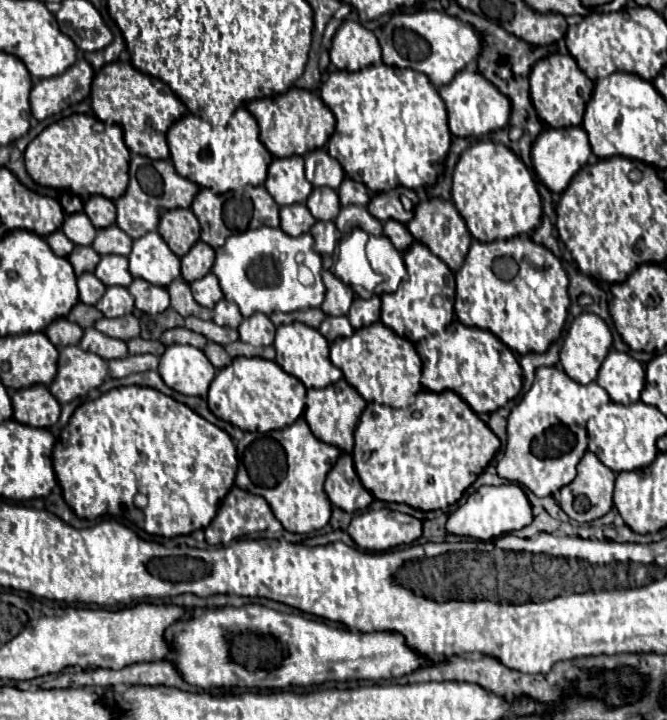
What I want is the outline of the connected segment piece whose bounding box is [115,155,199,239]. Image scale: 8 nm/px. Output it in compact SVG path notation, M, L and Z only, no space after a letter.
M133 155L129 167L129 187L123 197L115 201L117 205L117 227L129 233L131 239L139 239L141 235L155 231L163 211L169 209L189 209L193 197L199 193L199 185L181 177L171 161L153 161L149 157Z

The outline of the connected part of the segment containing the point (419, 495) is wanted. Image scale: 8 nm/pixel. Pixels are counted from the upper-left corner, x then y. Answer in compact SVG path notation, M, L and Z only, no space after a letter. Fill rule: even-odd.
M421 389L413 403L405 409L397 409L381 403L367 403L367 409L361 413L359 425L355 429L355 449L353 465L355 471L369 493L387 503L407 503L413 509L435 511L453 505L463 495L463 491L483 473L499 451L497 435L465 405L461 397L453 391L433 393Z

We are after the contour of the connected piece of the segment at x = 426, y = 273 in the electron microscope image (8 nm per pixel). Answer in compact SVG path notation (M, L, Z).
M415 241L403 253L407 281L399 285L395 293L381 295L381 321L393 329L399 337L407 337L411 341L423 339L427 333L437 333L445 329L453 321L453 299L455 299L455 275L453 271L433 255L425 245Z

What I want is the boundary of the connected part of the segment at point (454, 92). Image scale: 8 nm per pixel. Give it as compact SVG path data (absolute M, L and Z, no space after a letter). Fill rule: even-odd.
M463 69L449 85L439 89L439 95L449 113L449 129L455 137L479 138L491 131L503 129L509 123L509 97L505 97L491 81L481 77L481 73L469 73Z

